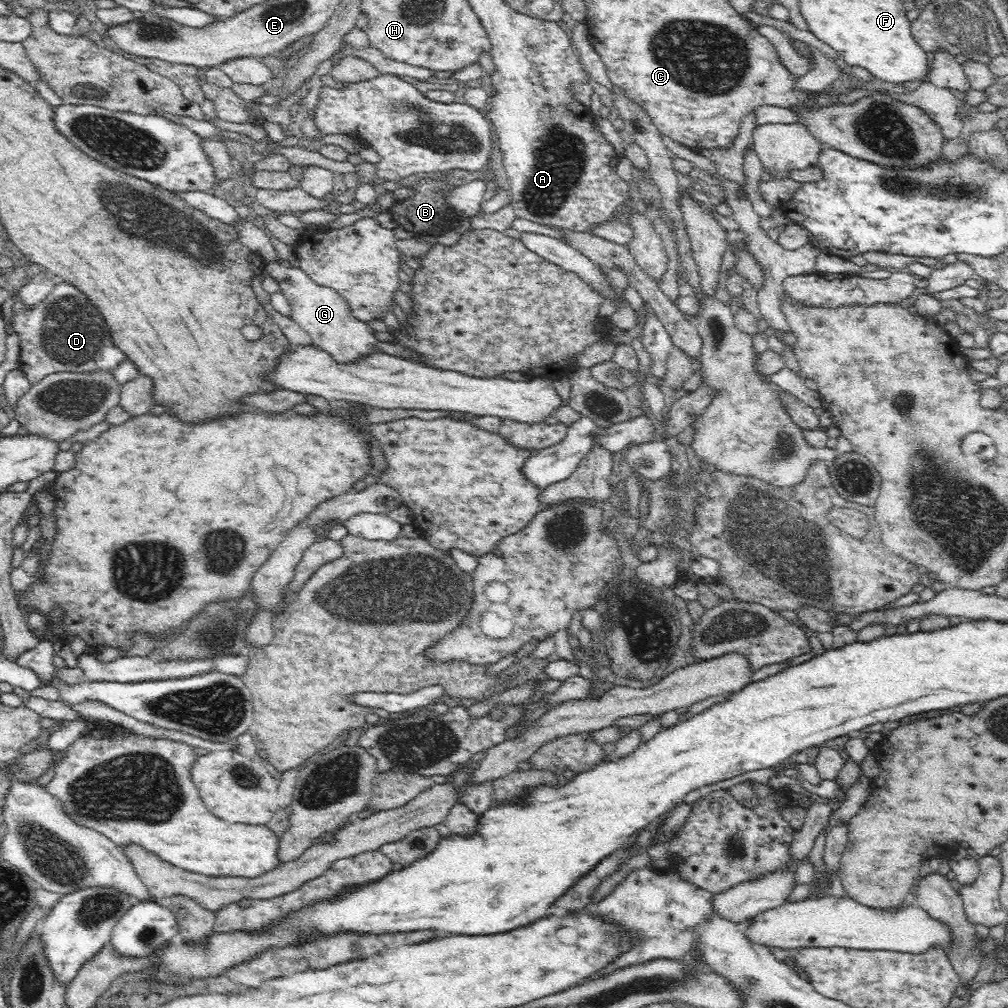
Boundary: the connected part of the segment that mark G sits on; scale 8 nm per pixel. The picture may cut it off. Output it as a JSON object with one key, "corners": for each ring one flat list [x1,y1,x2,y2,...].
{"corners":[[266,261,263,275,276,280,283,296,290,304,292,320,308,333,311,344,327,352,336,363,357,362,362,357,371,355,376,350,378,338,366,321,357,320,351,315,346,303,338,297,338,292,316,284,298,268,284,267,278,261]]}

